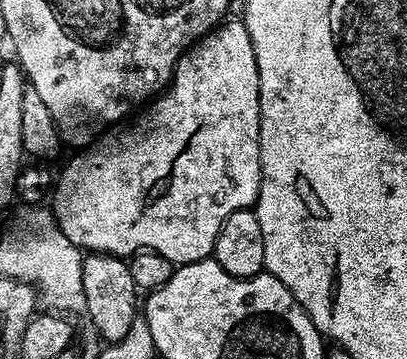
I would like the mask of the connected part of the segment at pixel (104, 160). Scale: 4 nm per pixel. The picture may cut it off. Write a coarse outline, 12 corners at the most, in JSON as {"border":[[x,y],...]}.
{"border":[[244,20],[56,178],[80,250],[212,258],[261,190]]}

